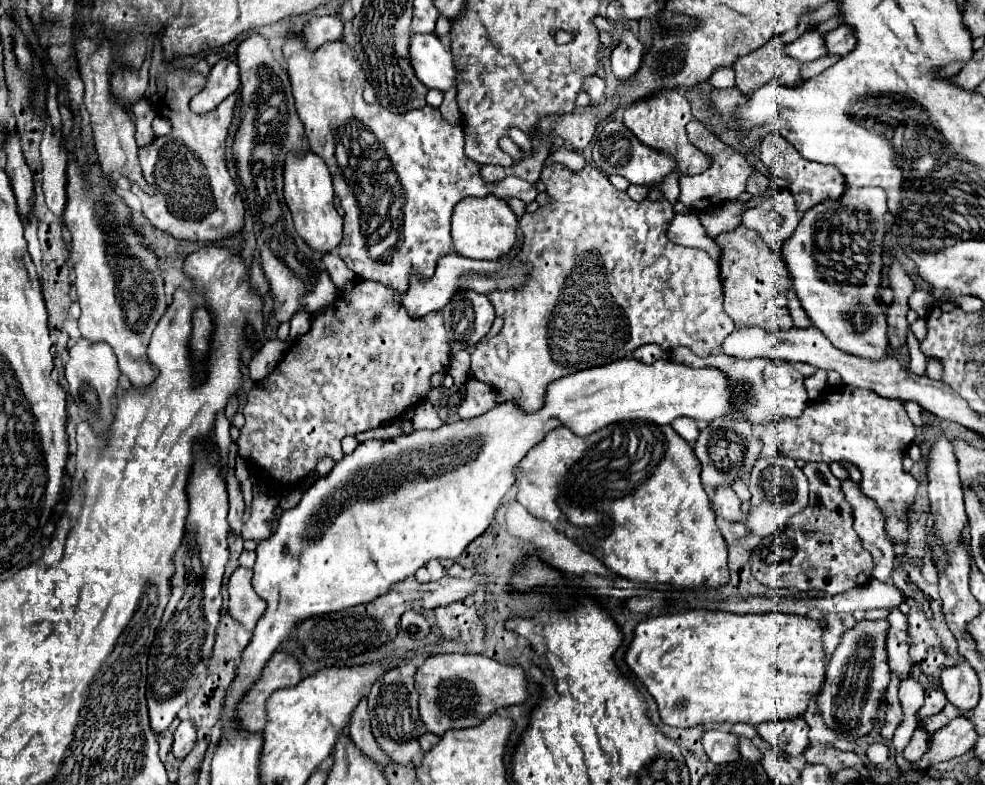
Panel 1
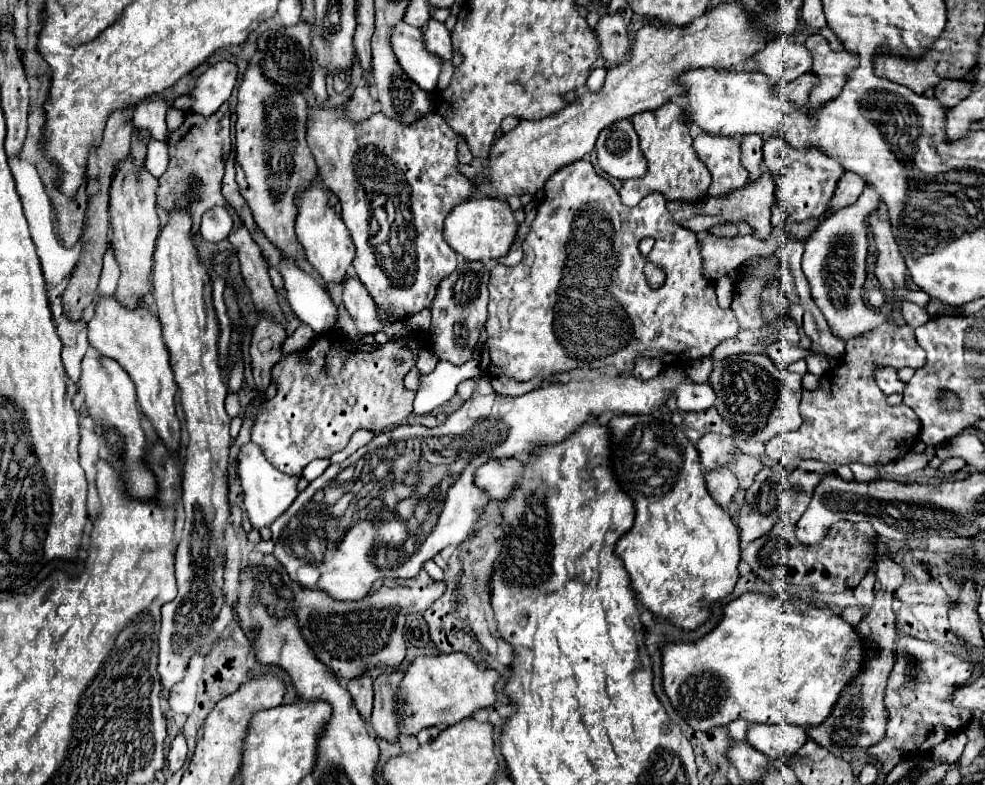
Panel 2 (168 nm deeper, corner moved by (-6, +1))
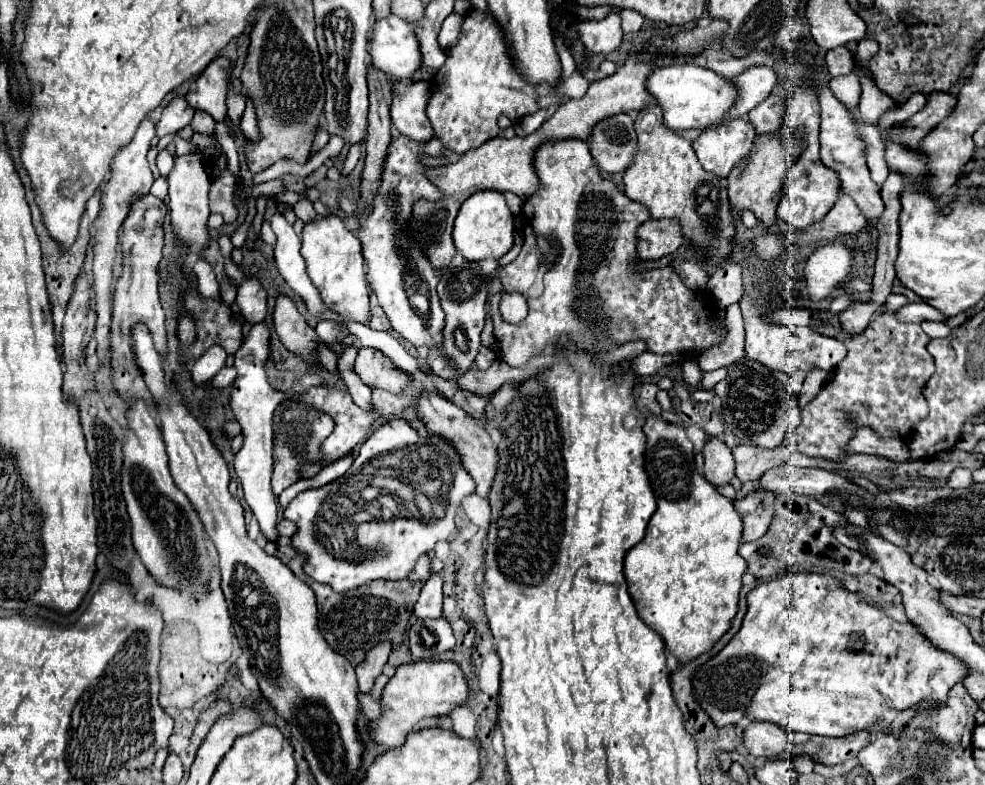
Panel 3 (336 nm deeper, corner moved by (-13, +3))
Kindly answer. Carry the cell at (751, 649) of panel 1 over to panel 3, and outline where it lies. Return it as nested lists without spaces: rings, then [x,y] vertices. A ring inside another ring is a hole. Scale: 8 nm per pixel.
[[[794,573],[794,575],[786,575],[780,579],[772,579],[768,583],[762,583],[758,587],[754,587],[748,597],[748,611],[742,619],[742,627],[740,631],[730,639],[730,643],[712,659],[708,659],[704,665],[698,667],[696,675],[694,675],[694,699],[696,703],[704,709],[704,713],[712,719],[712,723],[716,727],[726,727],[726,725],[736,725],[740,719],[748,717],[750,721],[770,721],[776,725],[782,725],[788,731],[802,731],[802,733],[810,733],[810,735],[826,735],[826,737],[842,737],[848,733],[854,733],[858,729],[884,729],[884,711],[886,709],[922,709],[926,705],[938,705],[938,703],[946,703],[946,695],[950,691],[950,687],[954,683],[960,683],[966,677],[966,667],[952,655],[936,649],[934,645],[930,645],[924,635],[910,623],[898,623],[892,617],[884,615],[884,611],[880,611],[878,607],[872,605],[862,605],[860,597],[856,593],[848,593],[844,591],[838,581],[830,575],[816,575],[816,573]]]

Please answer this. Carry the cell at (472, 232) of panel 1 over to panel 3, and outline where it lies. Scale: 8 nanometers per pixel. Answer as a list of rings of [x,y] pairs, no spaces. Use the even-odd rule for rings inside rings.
[[[480,191],[464,201],[454,221],[454,245],[468,261],[482,261],[488,257],[504,257],[514,243],[514,215],[506,205],[506,199],[498,191]]]

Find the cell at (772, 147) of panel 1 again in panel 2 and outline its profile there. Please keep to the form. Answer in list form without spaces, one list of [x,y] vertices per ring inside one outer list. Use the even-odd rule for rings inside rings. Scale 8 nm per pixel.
[[[771,135],[765,141],[763,161],[767,169],[775,175],[776,204],[785,211],[785,215],[791,221],[807,221],[807,219],[821,217],[829,205],[829,199],[833,197],[837,181],[845,173],[839,161],[816,150],[800,151],[789,147],[785,139],[779,139],[779,135]]]

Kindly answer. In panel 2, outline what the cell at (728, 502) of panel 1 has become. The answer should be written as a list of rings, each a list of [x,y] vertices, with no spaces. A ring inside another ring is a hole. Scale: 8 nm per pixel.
[[[717,467],[715,471],[705,475],[707,481],[707,491],[709,495],[721,505],[727,507],[727,503],[731,503],[735,491],[739,489],[735,473],[729,467]]]

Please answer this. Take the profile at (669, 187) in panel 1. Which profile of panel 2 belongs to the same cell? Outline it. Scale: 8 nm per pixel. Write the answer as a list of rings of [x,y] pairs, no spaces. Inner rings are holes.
[[[665,103],[655,111],[637,113],[631,121],[639,135],[641,151],[647,159],[647,173],[641,179],[629,179],[623,183],[623,187],[619,189],[621,203],[635,207],[647,193],[661,193],[667,201],[703,201],[711,185],[711,173],[693,151],[693,139],[689,135],[689,125],[685,121],[683,109],[675,103]]]

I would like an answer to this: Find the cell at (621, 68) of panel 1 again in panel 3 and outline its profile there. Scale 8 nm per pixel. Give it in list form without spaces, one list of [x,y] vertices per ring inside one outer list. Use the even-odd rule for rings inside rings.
[[[610,13],[600,21],[578,23],[580,39],[590,53],[612,53],[620,47],[622,41],[622,19],[618,13]]]

